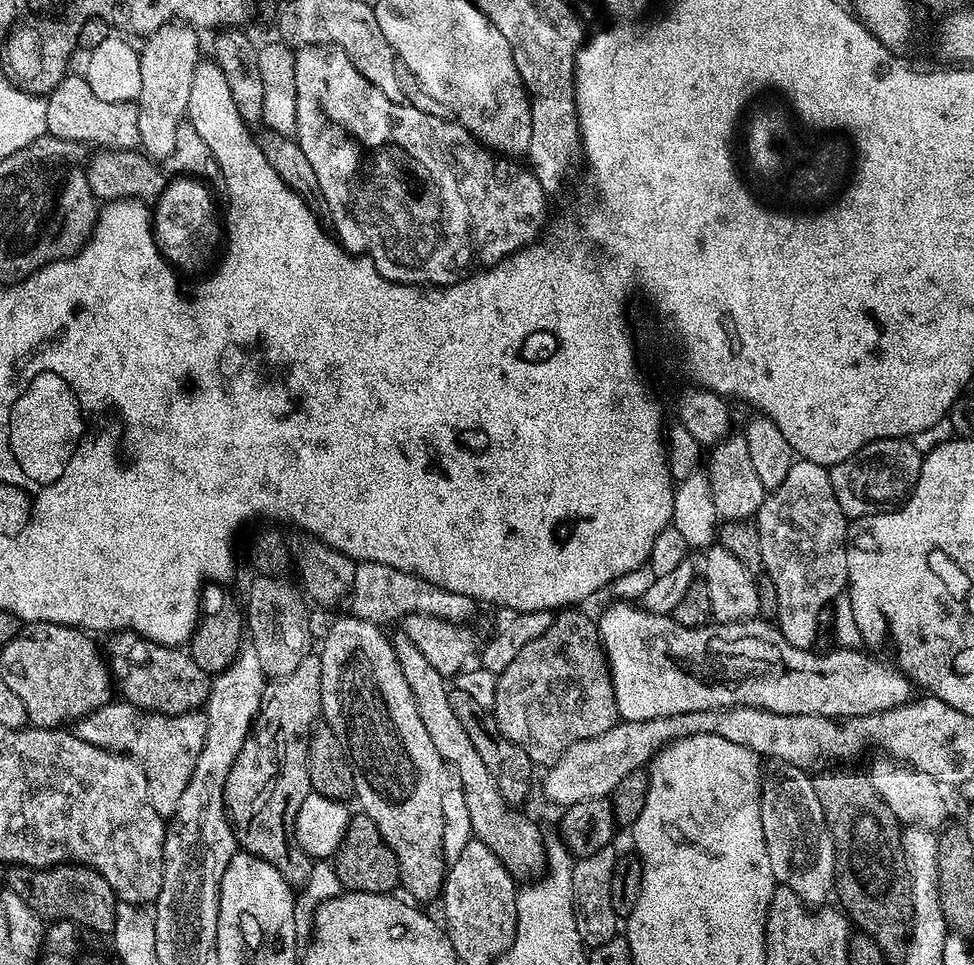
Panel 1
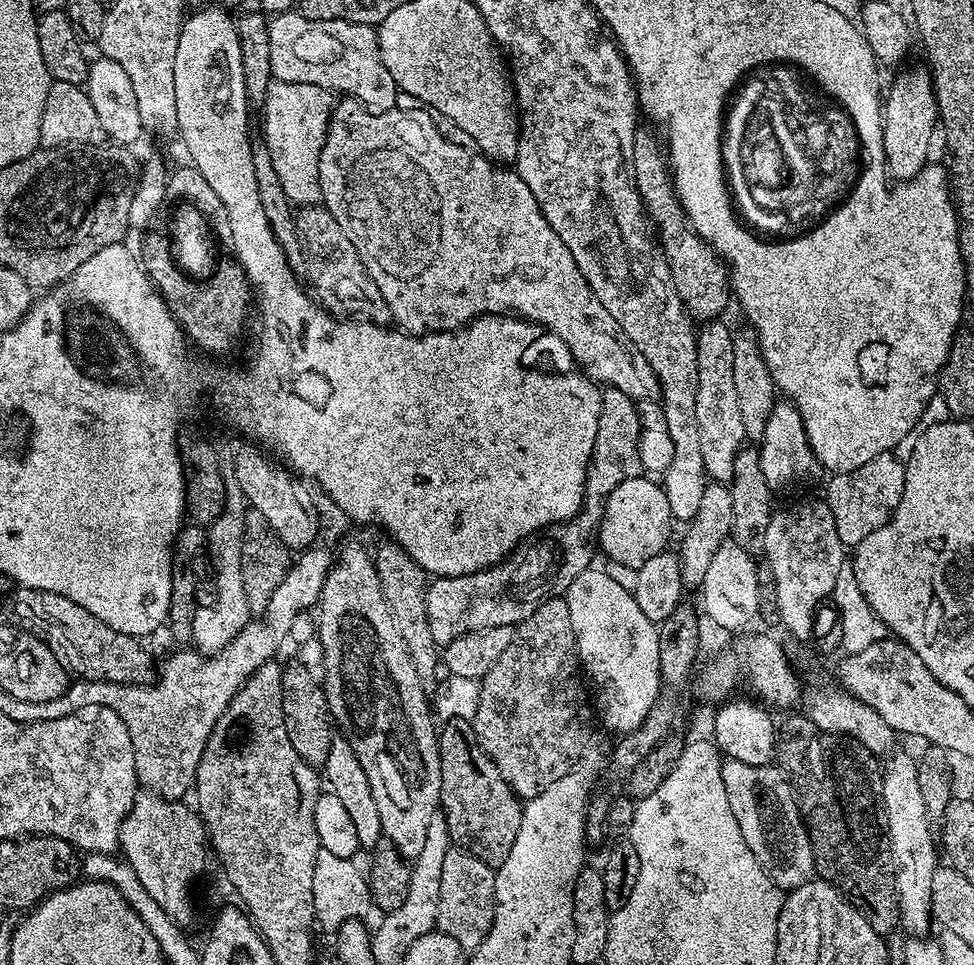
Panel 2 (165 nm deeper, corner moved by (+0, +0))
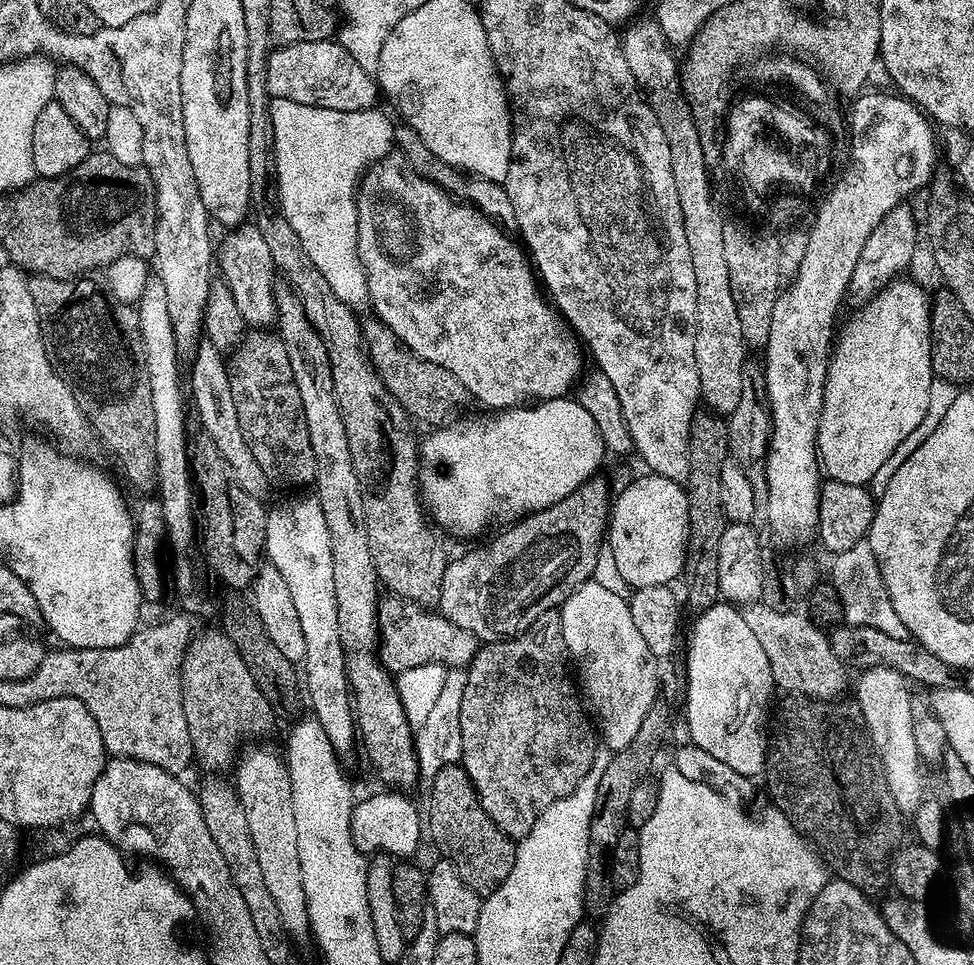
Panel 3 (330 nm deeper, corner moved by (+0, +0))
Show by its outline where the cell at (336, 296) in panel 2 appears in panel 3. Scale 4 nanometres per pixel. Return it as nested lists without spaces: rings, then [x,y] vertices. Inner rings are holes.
[[[377,318],[364,320],[362,339],[376,373],[382,378],[386,390],[394,394],[394,398],[404,407],[413,421],[425,420],[428,426],[444,426],[453,419],[456,407],[463,400],[469,399],[468,391],[460,385],[458,378],[450,374],[450,370],[442,370],[442,366],[434,366],[434,362],[426,362],[405,348],[396,335]]]

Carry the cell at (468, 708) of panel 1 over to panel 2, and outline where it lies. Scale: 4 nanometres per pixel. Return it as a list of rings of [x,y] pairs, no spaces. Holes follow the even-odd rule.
[[[447,746],[440,749],[440,791],[448,819],[448,835],[457,845],[475,852],[480,859],[500,862],[510,854],[514,838],[518,838],[524,804],[502,778],[500,767],[489,758],[488,753],[475,751],[455,752]]]

